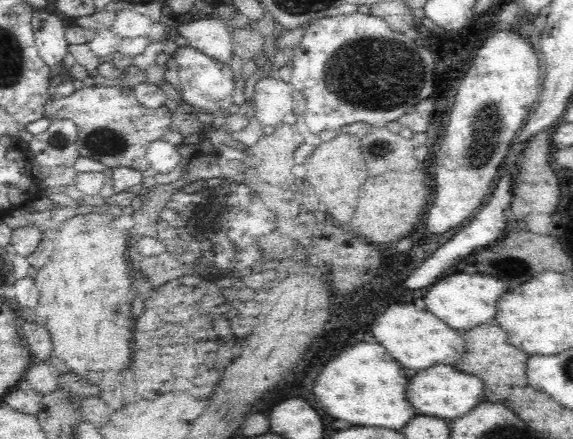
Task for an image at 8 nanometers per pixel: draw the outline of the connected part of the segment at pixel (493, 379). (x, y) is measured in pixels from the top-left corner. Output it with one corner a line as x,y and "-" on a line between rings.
478,326
478,328
463,331
466,339
466,352
458,358
456,369
466,374
476,374
484,380
486,386
485,400
500,403
510,396
510,390
516,386
528,386
526,378
526,362
529,354
512,345
508,340
508,333
500,326

